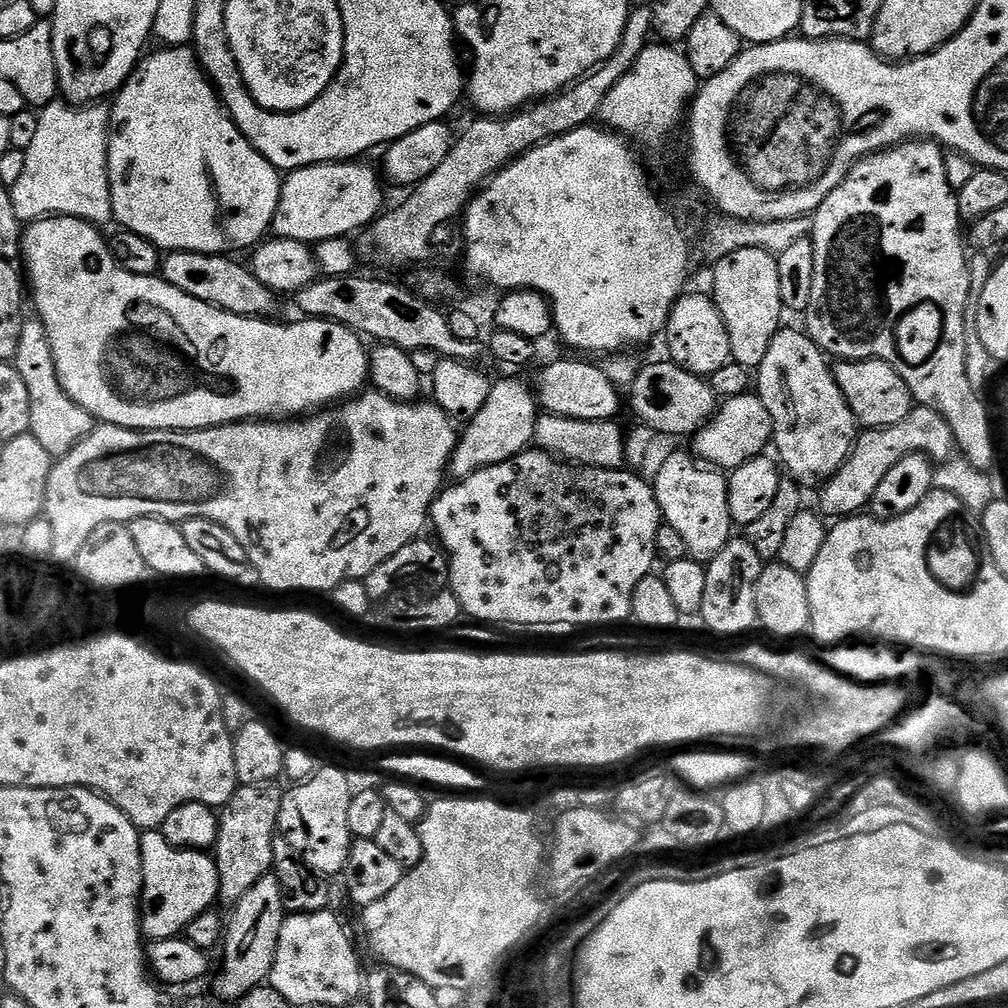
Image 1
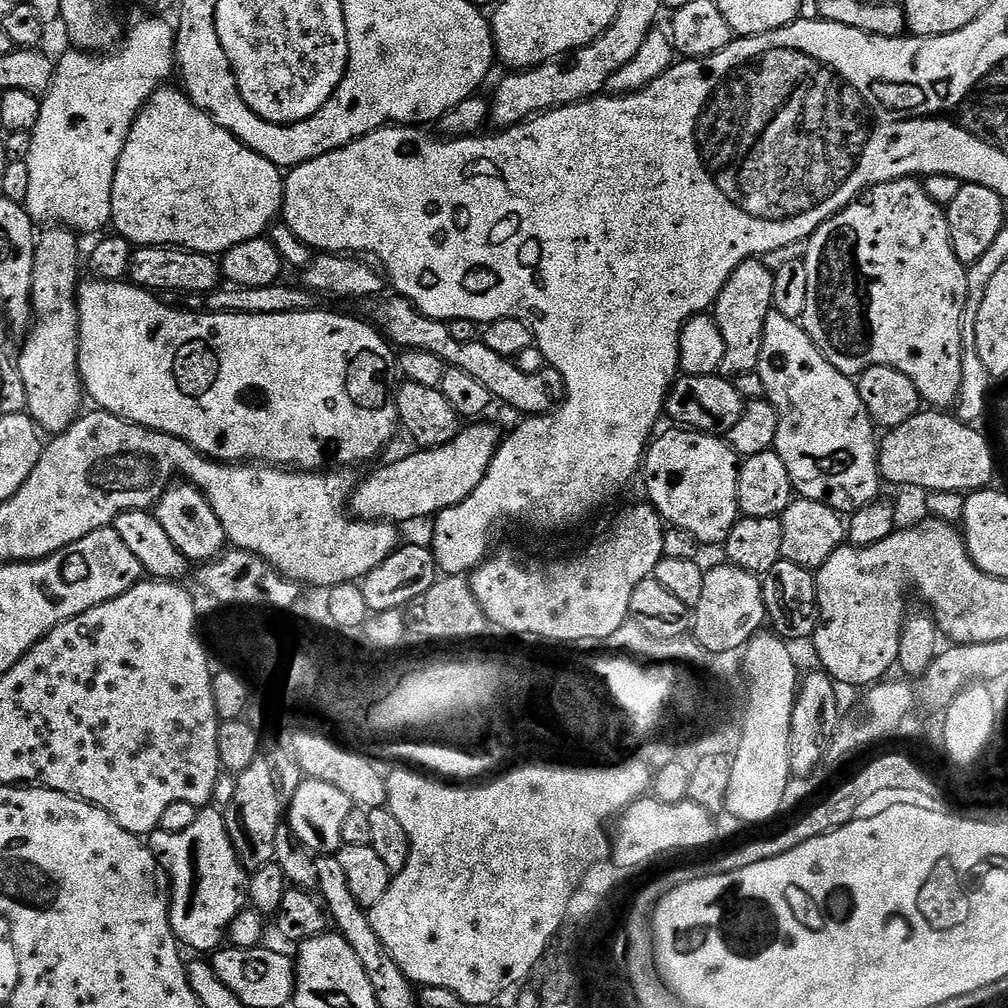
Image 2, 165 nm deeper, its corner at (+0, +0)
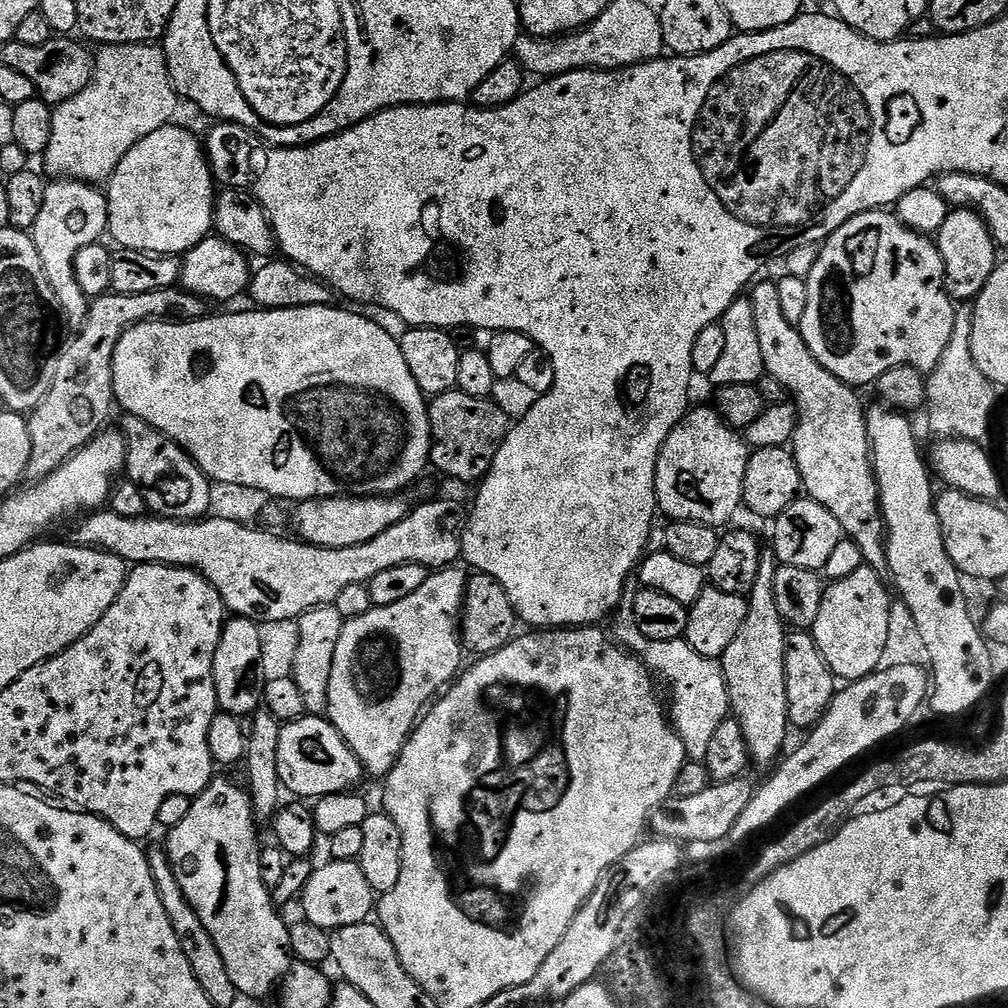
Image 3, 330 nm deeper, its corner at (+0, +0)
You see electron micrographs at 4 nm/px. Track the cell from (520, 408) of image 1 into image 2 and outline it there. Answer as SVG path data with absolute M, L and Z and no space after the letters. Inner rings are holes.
M472 422L461 427L459 435L446 446L413 451L413 456L404 456L377 472L372 472L350 496L350 512L357 520L387 522L397 526L411 520L435 517L437 512L455 504L461 504L486 478L490 462L500 449L502 432L492 424Z

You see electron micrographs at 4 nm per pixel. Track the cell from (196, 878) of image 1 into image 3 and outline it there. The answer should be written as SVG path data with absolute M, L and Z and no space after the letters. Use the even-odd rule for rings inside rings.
M213 779L206 790L193 799L190 814L178 822L178 826L167 829L168 861L178 878L178 886L182 886L182 894L186 894L186 902L194 906L194 914L202 918L202 926L206 926L210 938L214 938L214 946L218 946L218 954L226 962L226 970L230 974L230 982L234 982L237 993L241 997L249 996L252 1000L264 1000L275 993L294 963L289 921L284 921L281 909L272 900L270 889L262 882L262 866L260 865L260 849L262 841L256 837L258 825L252 809L252 797L243 787L231 784L228 780Z

